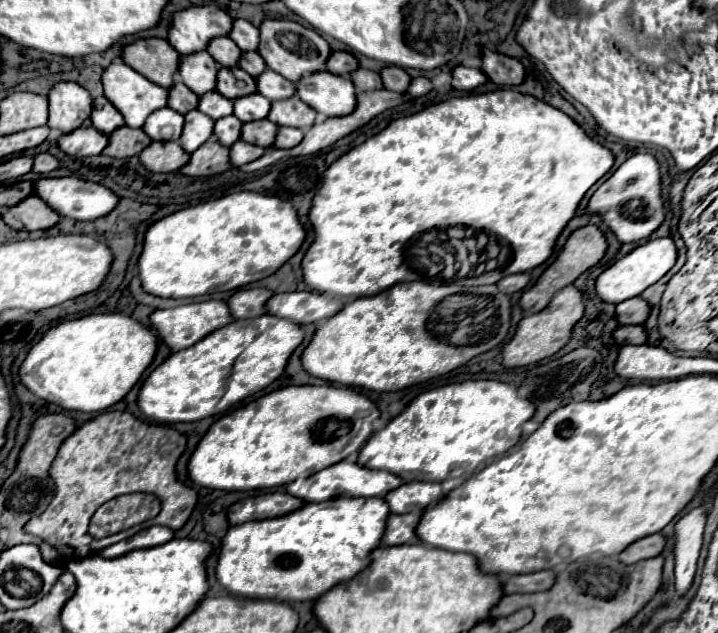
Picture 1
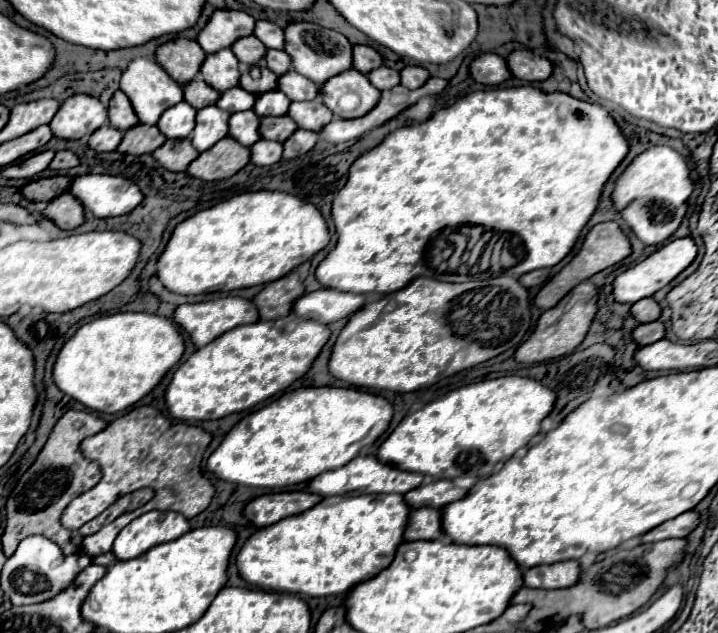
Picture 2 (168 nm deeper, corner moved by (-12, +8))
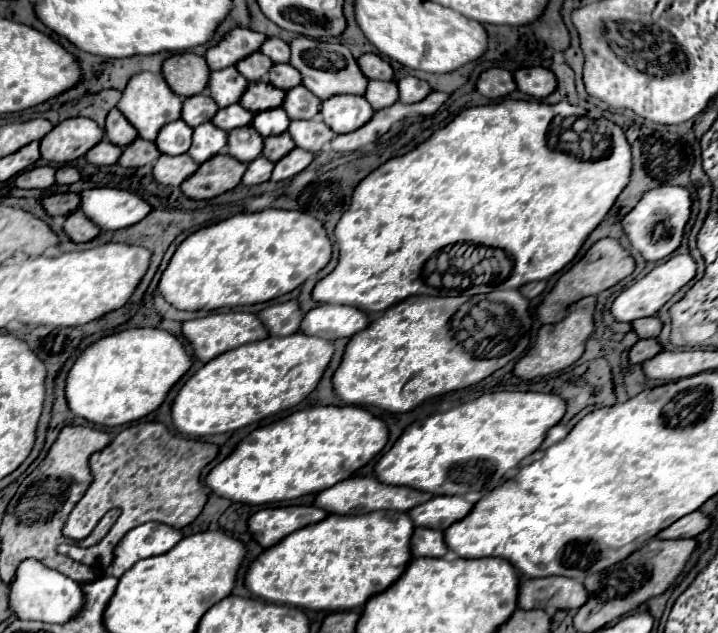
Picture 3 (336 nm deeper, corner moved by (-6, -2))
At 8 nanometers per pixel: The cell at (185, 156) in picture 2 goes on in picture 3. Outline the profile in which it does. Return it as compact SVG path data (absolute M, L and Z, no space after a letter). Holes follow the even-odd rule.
M162 154L154 164L154 178L164 186L180 186L198 170L198 164L188 156L166 156Z

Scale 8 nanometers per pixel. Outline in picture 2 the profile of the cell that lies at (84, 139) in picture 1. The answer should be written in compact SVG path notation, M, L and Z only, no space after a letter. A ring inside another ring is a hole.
M104 124L88 138L88 146L96 152L112 152L120 144L120 140L122 140L122 132Z

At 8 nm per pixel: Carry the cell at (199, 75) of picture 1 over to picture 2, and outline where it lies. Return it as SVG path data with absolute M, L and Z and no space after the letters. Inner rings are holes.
M224 48L220 52L208 54L204 64L200 66L202 80L216 88L218 92L224 92L232 86L238 86L240 80L240 62L232 54L230 48Z

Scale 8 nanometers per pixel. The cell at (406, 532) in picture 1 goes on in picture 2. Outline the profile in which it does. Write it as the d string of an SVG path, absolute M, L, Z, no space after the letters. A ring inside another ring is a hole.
M416 508L410 512L404 540L438 540L442 536L440 510Z

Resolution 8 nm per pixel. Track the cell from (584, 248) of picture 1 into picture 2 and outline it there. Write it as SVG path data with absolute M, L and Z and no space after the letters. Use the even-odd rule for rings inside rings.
M602 222L602 224L596 224L594 228L590 228L590 232L586 234L584 238L584 244L582 248L578 250L578 254L572 258L572 262L568 262L546 286L542 286L542 290L536 294L534 298L534 304L540 308L540 310L550 310L554 308L576 284L580 284L582 280L594 276L596 272L624 260L626 256L630 256L630 242L628 238L624 236L624 232L620 230L620 226L616 222Z

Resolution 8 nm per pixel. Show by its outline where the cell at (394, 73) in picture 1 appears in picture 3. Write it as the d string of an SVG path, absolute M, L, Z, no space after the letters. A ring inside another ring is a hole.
M406 76L398 82L398 90L400 90L400 100L404 104L414 104L420 102L422 98L426 98L426 94L432 92L430 84L424 80L418 80L414 76Z

